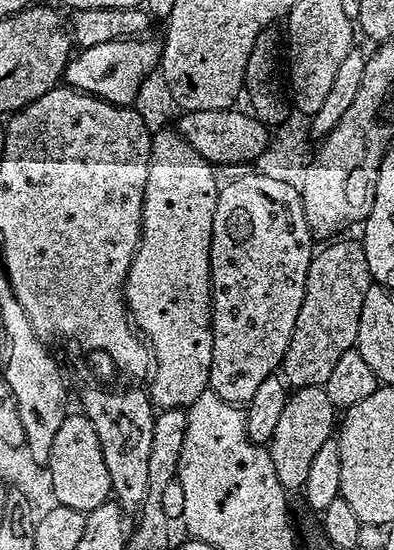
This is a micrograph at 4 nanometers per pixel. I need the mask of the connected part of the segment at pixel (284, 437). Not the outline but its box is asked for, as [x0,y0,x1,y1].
[268,387,336,492]

